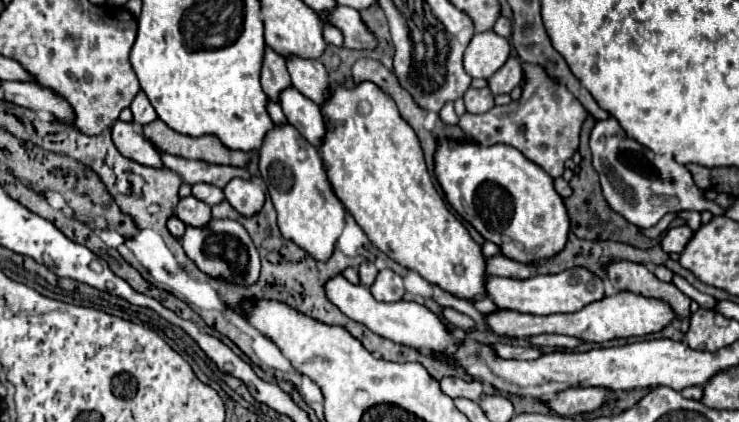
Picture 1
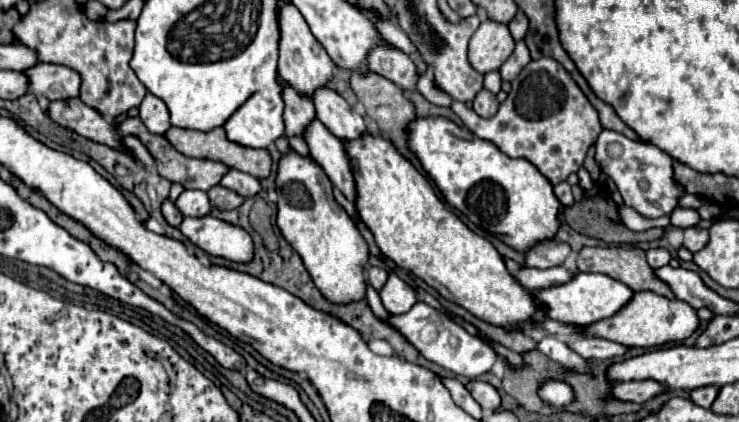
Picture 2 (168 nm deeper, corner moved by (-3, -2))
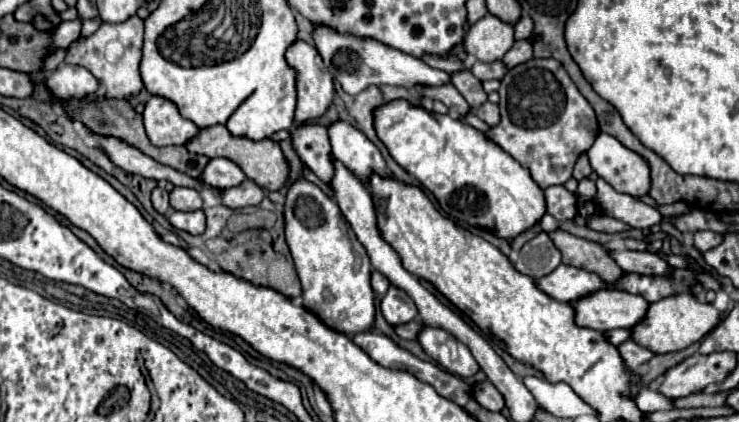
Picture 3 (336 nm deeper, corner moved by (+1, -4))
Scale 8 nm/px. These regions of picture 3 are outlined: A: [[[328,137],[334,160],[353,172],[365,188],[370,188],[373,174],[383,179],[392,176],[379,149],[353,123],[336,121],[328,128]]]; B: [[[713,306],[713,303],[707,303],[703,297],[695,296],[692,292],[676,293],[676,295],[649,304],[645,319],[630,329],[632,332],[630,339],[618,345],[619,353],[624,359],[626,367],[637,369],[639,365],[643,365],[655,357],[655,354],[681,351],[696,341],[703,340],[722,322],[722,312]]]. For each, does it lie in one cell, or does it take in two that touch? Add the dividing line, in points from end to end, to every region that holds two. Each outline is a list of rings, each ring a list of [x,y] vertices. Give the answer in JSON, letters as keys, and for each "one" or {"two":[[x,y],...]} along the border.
{"A":"one","B":{"two":[[630,338],[643,346],[656,353]]}}

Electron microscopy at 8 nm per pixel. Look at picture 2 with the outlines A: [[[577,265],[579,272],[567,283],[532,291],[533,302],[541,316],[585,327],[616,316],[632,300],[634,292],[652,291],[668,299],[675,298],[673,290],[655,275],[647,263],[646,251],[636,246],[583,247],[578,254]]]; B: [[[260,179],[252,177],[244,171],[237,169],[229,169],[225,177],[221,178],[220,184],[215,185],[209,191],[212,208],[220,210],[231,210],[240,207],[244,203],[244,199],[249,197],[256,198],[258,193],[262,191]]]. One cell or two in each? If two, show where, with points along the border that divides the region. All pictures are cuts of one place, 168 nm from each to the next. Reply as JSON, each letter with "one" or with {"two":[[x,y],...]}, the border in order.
{"A":{"two":[[579,272],[602,272],[608,274],[626,284],[633,292]]},"B":{"two":[[220,184],[234,190],[244,198]]}}

